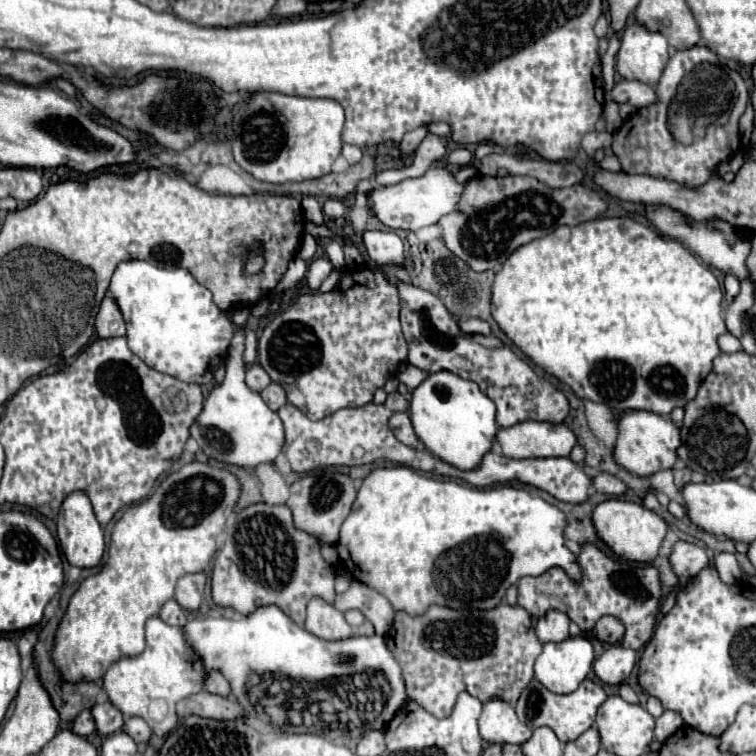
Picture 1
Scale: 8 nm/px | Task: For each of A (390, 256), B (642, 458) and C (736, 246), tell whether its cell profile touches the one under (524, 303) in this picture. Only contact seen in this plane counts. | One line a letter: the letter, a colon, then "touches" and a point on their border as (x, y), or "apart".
A: apart
B: touches (645, 410)
C: touches (684, 246)

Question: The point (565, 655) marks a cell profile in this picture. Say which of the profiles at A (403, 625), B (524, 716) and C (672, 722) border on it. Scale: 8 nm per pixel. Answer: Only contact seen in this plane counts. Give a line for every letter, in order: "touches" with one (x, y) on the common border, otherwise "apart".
A: touches (536, 659)
B: touches (555, 692)
C: apart

